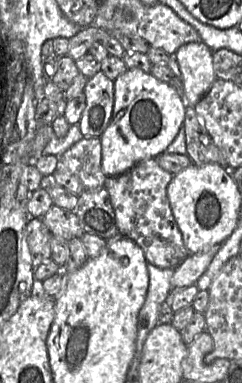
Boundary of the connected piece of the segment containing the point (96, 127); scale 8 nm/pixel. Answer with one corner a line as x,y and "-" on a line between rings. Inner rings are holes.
101,70
88,78
83,93
86,107
78,122
84,137
99,137
108,127
114,105
114,81

